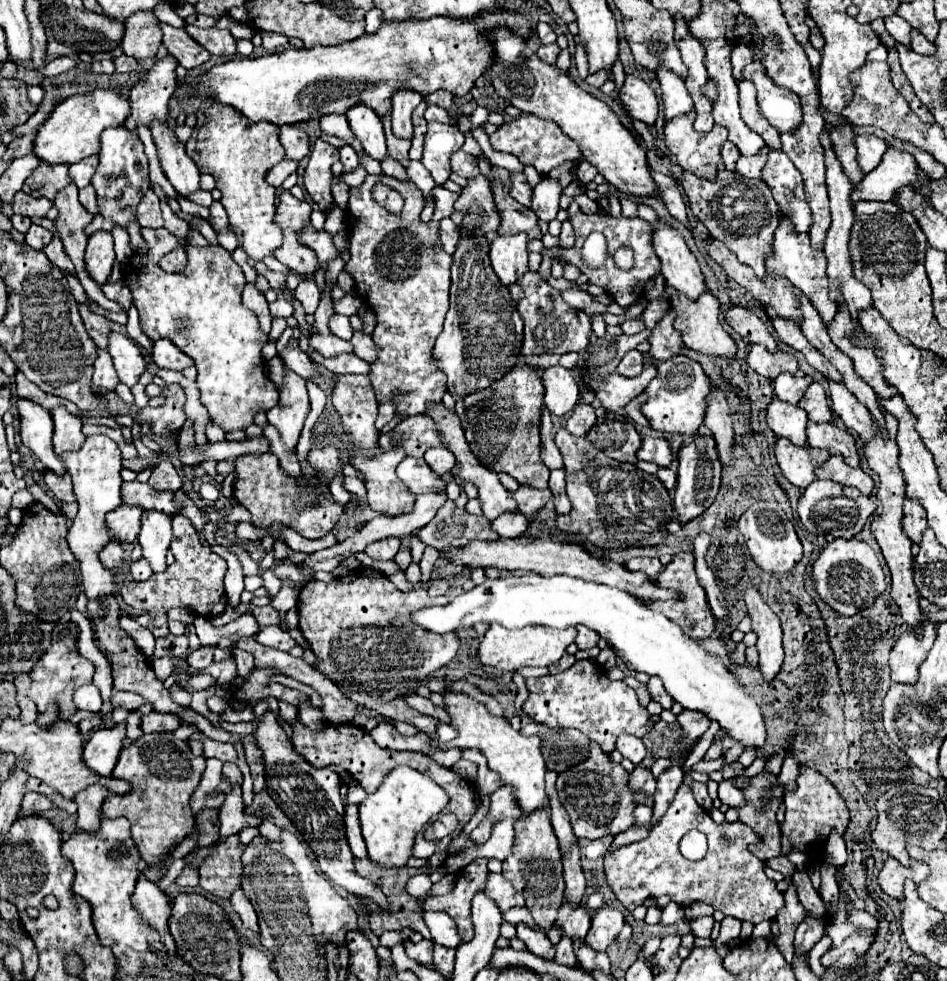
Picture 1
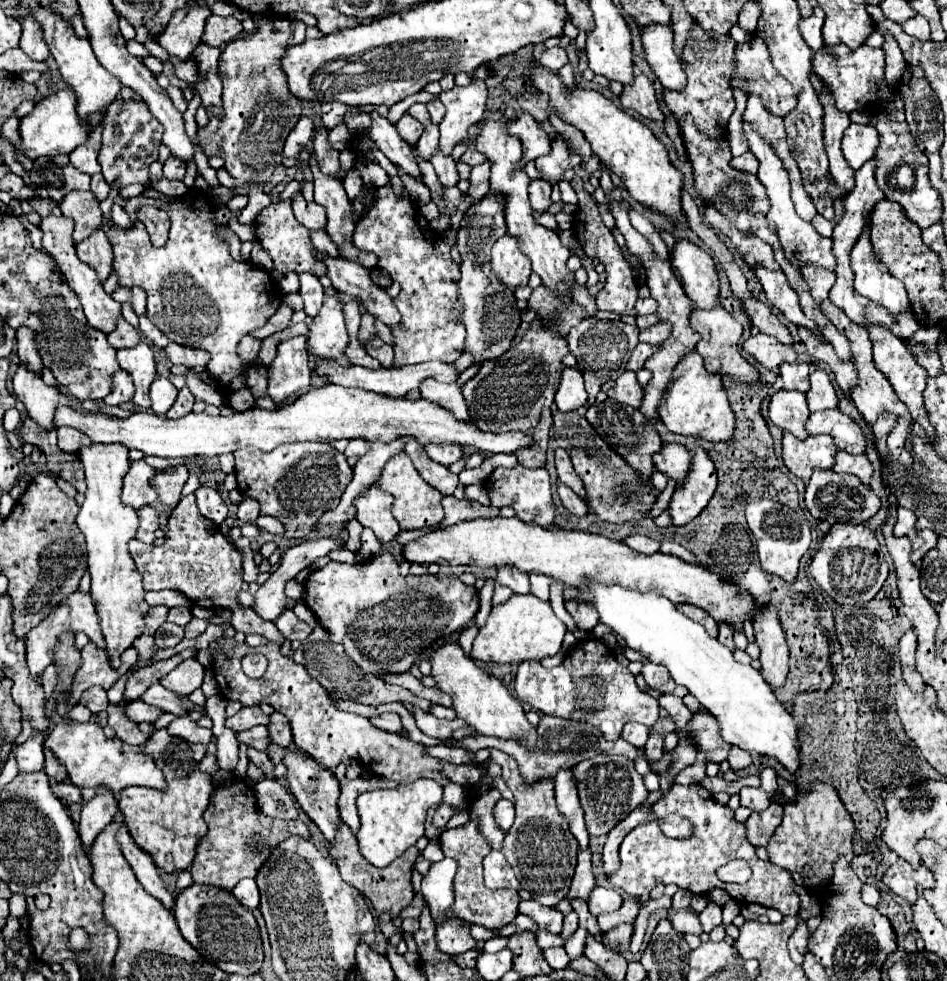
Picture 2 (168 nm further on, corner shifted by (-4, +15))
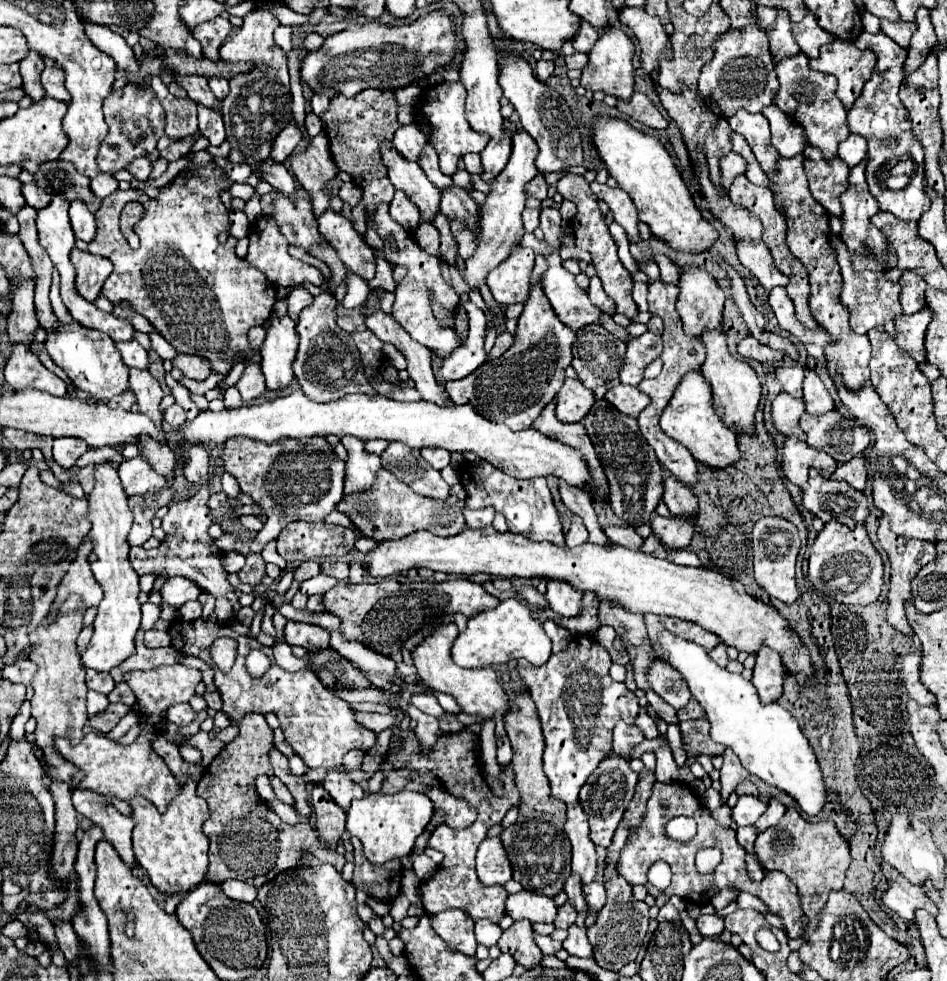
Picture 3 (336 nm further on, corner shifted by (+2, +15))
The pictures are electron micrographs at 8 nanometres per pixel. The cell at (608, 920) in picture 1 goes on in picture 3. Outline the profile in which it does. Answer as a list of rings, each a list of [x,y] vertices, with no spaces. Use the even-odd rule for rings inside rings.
[[[591,882],[591,884],[585,884],[583,886],[583,898],[587,900],[589,908],[593,908],[595,912],[599,912],[605,904],[605,888],[603,888],[603,882]]]

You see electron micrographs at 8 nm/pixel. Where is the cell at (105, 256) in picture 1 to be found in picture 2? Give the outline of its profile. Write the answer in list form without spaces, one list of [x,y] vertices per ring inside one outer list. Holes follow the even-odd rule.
[[[97,230],[89,240],[77,244],[77,256],[81,262],[89,264],[101,282],[105,282],[113,270],[113,250],[103,230]]]

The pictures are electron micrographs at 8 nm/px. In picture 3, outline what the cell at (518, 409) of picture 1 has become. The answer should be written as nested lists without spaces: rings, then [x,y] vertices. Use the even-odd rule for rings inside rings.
[[[533,286],[523,314],[519,316],[513,346],[495,360],[485,360],[471,376],[447,382],[447,394],[453,404],[471,404],[483,418],[507,424],[511,430],[527,430],[533,426],[541,410],[555,398],[563,380],[565,368],[571,364],[571,346],[575,332],[569,330],[553,312],[541,286]]]

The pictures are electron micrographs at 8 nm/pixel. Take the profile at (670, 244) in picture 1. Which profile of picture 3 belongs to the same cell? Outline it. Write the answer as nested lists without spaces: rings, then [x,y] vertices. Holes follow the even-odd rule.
[[[687,266],[679,276],[681,294],[677,300],[677,312],[683,320],[683,328],[689,336],[699,336],[707,328],[721,328],[723,290],[715,284],[715,278],[705,268]]]

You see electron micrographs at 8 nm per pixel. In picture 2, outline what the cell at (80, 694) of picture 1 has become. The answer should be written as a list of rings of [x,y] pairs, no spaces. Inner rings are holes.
[[[91,686],[83,692],[79,702],[83,706],[87,706],[91,710],[91,714],[99,714],[107,708],[107,692],[101,686]]]

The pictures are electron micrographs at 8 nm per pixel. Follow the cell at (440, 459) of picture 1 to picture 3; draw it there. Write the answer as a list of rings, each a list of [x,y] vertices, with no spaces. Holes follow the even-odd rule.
[[[421,448],[421,456],[437,470],[443,470],[449,464],[451,452],[443,450],[443,448]]]

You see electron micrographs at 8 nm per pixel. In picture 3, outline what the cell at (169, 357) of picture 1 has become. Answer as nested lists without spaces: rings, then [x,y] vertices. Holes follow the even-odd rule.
[[[177,354],[171,364],[175,368],[179,368],[187,378],[193,378],[193,380],[205,380],[209,374],[211,374],[211,368],[207,364],[205,358],[201,356],[191,356],[191,354]]]

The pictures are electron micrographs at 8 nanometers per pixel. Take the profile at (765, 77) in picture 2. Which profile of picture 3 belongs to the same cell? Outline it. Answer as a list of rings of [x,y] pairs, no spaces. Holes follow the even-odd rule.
[[[753,24],[745,28],[729,28],[725,36],[715,42],[715,56],[703,66],[699,78],[699,92],[703,94],[707,106],[713,114],[731,118],[739,108],[753,114],[775,104],[779,90],[779,80],[775,74],[775,64],[769,54],[769,40],[765,32]]]

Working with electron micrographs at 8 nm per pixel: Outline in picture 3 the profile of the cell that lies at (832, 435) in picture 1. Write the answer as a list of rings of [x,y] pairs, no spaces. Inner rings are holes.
[[[837,410],[813,416],[801,416],[801,430],[807,434],[807,444],[813,448],[823,448],[837,462],[851,460],[863,454],[869,444],[869,432],[857,426],[851,418],[841,416]]]

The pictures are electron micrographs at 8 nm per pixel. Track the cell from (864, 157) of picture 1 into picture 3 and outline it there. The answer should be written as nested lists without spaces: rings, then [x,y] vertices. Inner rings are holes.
[[[849,134],[849,138],[839,144],[839,158],[849,168],[855,168],[865,156],[867,156],[867,140],[863,140],[863,136]]]

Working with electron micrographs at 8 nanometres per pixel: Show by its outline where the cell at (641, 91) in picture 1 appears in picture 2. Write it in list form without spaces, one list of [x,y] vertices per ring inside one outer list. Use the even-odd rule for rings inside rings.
[[[643,74],[635,76],[635,82],[623,88],[621,104],[623,104],[623,108],[635,110],[645,118],[663,120],[663,112],[661,112],[661,108],[657,104],[653,84]]]

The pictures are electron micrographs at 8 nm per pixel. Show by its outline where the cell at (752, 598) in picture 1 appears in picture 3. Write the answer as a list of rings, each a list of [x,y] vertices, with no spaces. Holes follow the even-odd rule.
[[[763,646],[757,652],[757,662],[755,662],[753,680],[751,680],[763,704],[769,704],[783,694],[783,674],[785,674],[785,668],[783,668],[781,656],[775,650]]]

